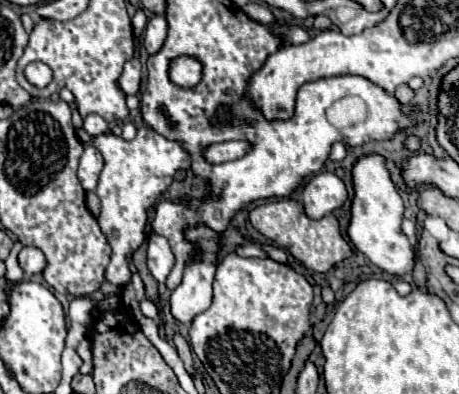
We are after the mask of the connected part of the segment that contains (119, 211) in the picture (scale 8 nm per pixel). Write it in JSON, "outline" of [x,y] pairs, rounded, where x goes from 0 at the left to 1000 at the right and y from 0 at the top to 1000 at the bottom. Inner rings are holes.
{"outline":[[[307,320],[285,360],[233,335],[224,345],[207,345],[203,371],[224,391],[229,406],[229,426],[207,482],[220,508],[220,543],[211,558],[246,629],[229,706],[251,726],[272,726],[285,711],[277,645],[290,640],[290,624],[307,624],[316,609],[320,528],[338,523],[342,503],[373,472],[390,426],[416,421],[416,401],[394,360],[364,355],[325,320]]]}

